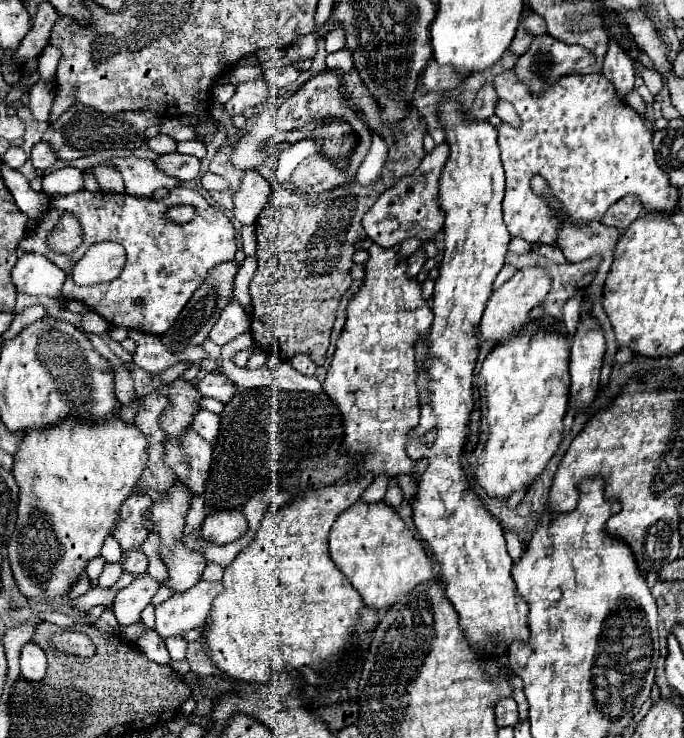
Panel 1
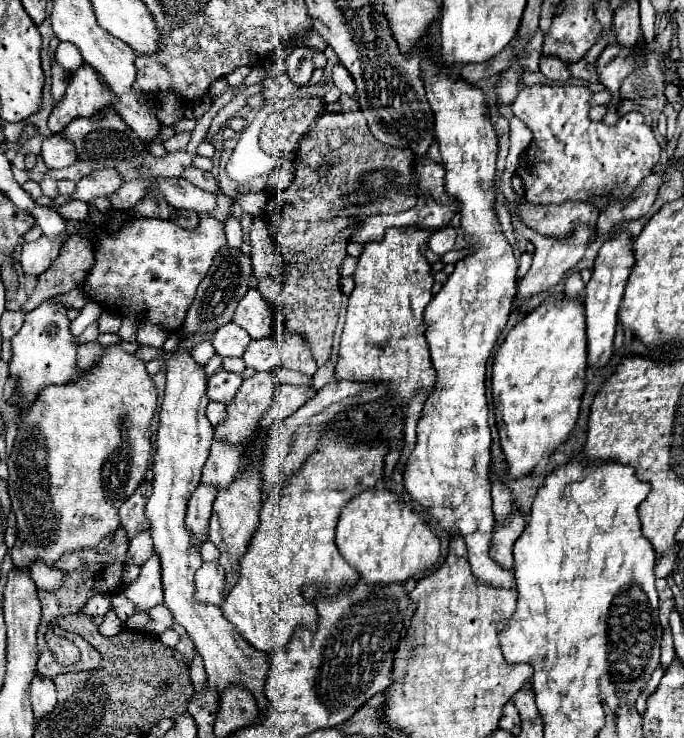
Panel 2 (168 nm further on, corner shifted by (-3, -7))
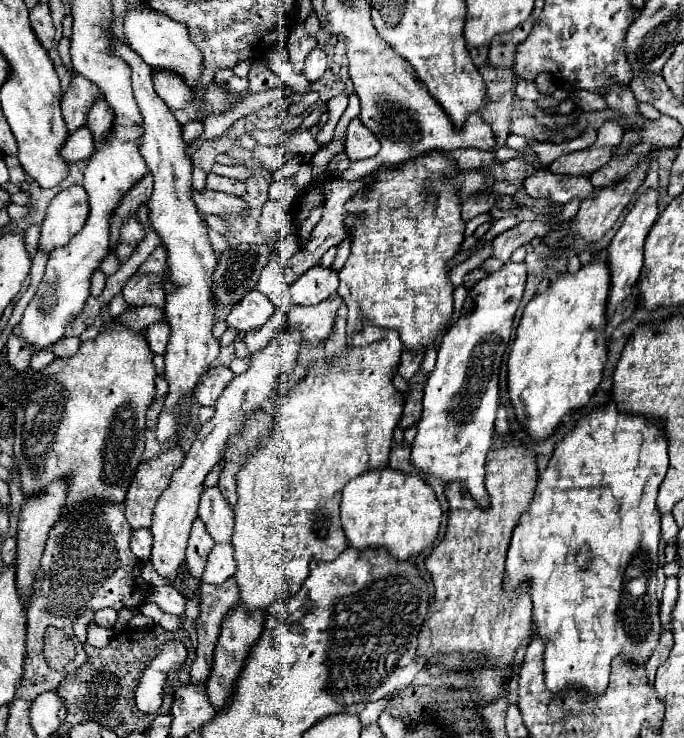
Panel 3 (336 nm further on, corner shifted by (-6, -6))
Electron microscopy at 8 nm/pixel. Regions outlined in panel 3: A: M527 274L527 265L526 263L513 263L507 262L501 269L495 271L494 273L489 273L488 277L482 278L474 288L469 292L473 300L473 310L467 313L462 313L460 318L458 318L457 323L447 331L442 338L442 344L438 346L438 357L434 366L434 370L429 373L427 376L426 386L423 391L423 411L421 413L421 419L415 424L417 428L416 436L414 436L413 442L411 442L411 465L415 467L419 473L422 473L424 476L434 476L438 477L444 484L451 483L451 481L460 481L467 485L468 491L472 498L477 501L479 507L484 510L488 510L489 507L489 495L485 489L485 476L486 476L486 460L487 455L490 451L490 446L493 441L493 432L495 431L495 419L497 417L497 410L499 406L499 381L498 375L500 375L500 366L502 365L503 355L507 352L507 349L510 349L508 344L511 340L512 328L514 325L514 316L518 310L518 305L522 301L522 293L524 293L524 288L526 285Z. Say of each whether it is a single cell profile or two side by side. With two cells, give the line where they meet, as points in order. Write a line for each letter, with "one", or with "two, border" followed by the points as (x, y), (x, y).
A: one

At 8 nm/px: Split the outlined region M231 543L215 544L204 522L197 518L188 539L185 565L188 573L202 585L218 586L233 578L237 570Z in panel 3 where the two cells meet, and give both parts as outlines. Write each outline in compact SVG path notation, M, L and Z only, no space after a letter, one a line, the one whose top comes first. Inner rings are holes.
M200 518L195 519L190 530L185 554L185 565L188 568L188 573L195 580L201 581L208 555L214 545L215 542L212 537L209 537L204 522Z
M231 543L215 544L208 555L201 584L218 586L233 578L237 570L233 554Z

